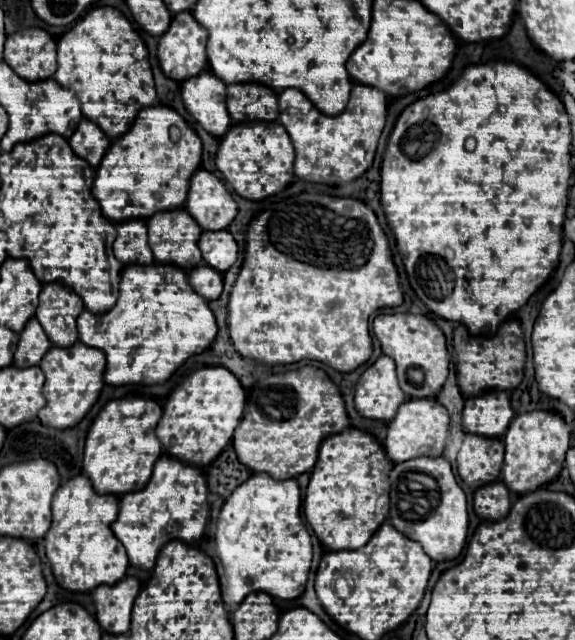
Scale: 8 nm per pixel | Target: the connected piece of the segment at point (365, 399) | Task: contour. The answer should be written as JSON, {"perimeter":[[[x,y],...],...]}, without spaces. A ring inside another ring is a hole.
{"perimeter":[[[380,355],[358,379],[354,403],[362,417],[390,421],[404,399],[394,361],[388,355]]]}

